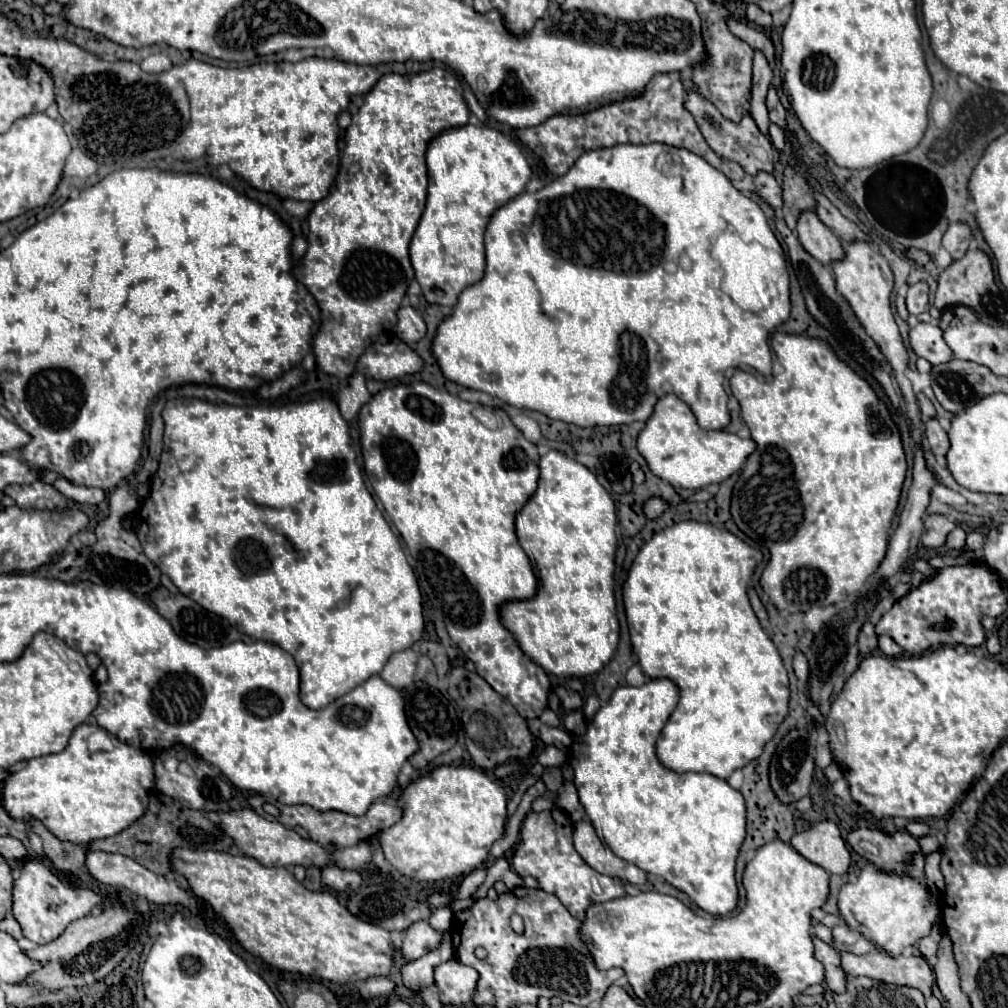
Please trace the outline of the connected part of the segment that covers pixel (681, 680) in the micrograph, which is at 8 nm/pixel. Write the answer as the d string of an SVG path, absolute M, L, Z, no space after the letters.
M683 521L653 535L635 557L623 585L623 599L633 651L649 677L667 677L681 689L681 699L657 739L659 761L677 771L711 773L727 779L735 769L757 759L789 711L789 679L783 659L759 625L747 597L747 583L763 553L737 535L709 523Z

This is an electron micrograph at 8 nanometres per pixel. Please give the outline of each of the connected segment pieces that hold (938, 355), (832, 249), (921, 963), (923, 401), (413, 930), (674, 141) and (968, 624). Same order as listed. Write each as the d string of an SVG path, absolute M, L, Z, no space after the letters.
M917 323L909 331L909 341L913 351L927 359L931 365L941 365L953 359L953 351L943 339L943 331L933 323Z
M811 211L799 217L797 235L803 249L823 265L831 265L845 257L841 239L829 227L825 227Z
M877 949L859 957L859 955L841 951L841 965L849 977L865 975L883 983L909 985L919 989L925 997L931 997L933 971L921 955L891 957L885 951Z
M917 393L917 399L919 399L919 407L921 407L923 417L925 419L935 419L935 407L933 407L933 403L923 393Z
M417 921L405 931L405 939L403 939L403 947L401 947L403 955L411 961L423 957L441 945L443 935L445 935L445 931L433 929L427 921Z
M677 73L655 75L651 83L645 87L645 93L635 99L609 103L585 115L555 115L537 127L517 129L515 133L535 155L539 155L545 161L545 167L553 175L565 175L585 151L615 147L621 143L665 143L693 151L695 155L709 161L715 169L723 171L731 181L741 181L745 177L741 165L725 163L705 143L693 115L685 111L685 89Z
M971 563L963 567L939 569L935 577L909 591L887 611L875 625L877 635L889 635L899 647L911 655L937 649L941 645L967 645L977 647L985 643L981 617L997 617L1007 609L1007 587L995 571L987 565Z

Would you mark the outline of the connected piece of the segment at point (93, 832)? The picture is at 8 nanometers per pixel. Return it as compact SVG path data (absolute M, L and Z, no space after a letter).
M79 725L65 751L29 759L27 767L11 773L3 789L5 811L17 821L37 817L55 837L77 845L113 837L141 819L145 815L145 803L149 803L149 793L155 789L153 759L141 749L117 739L113 739L113 751L91 753L87 749L87 737L97 729L97 725Z

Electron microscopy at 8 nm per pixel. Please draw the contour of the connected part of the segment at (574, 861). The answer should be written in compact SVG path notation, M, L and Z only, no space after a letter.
M559 807L541 813L531 811L525 817L521 827L521 843L517 845L511 863L521 877L531 875L537 879L539 889L557 895L569 913L579 921L585 921L585 913L591 903L605 903L627 895L621 879L601 875L581 859L573 847L573 821Z

